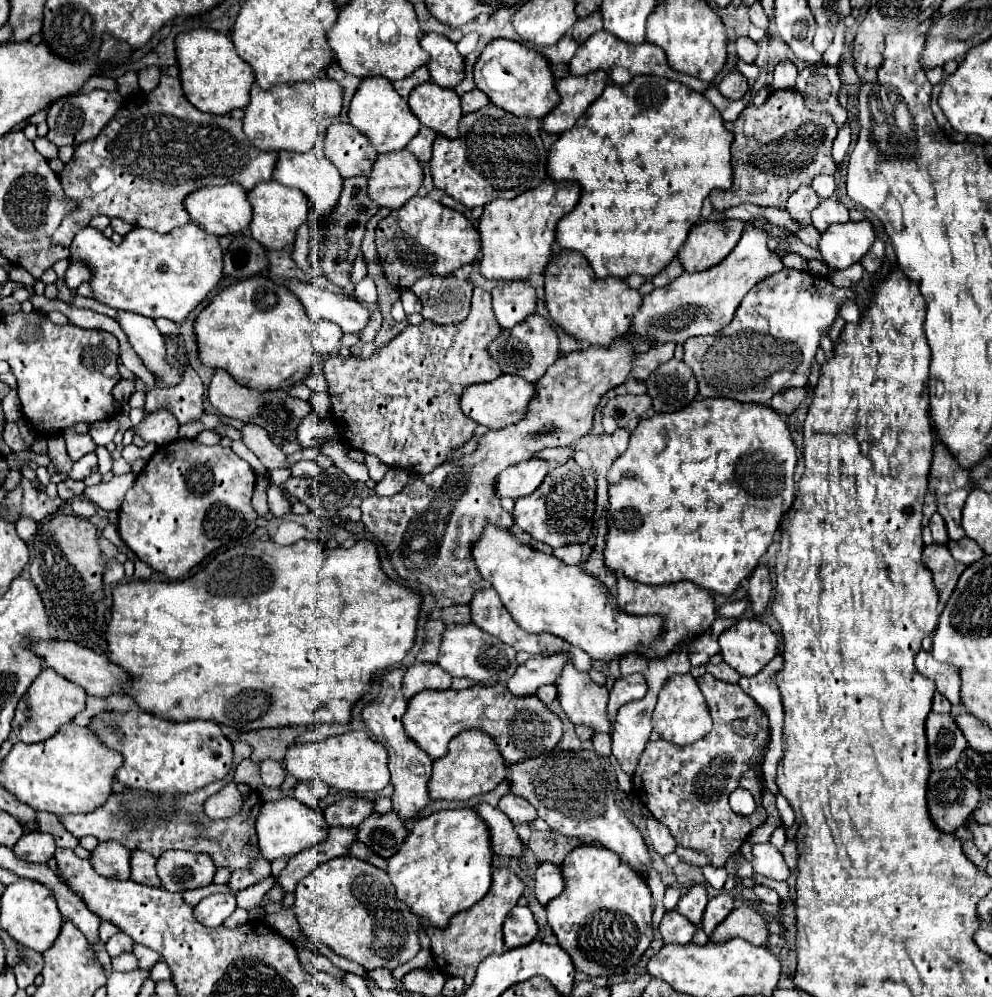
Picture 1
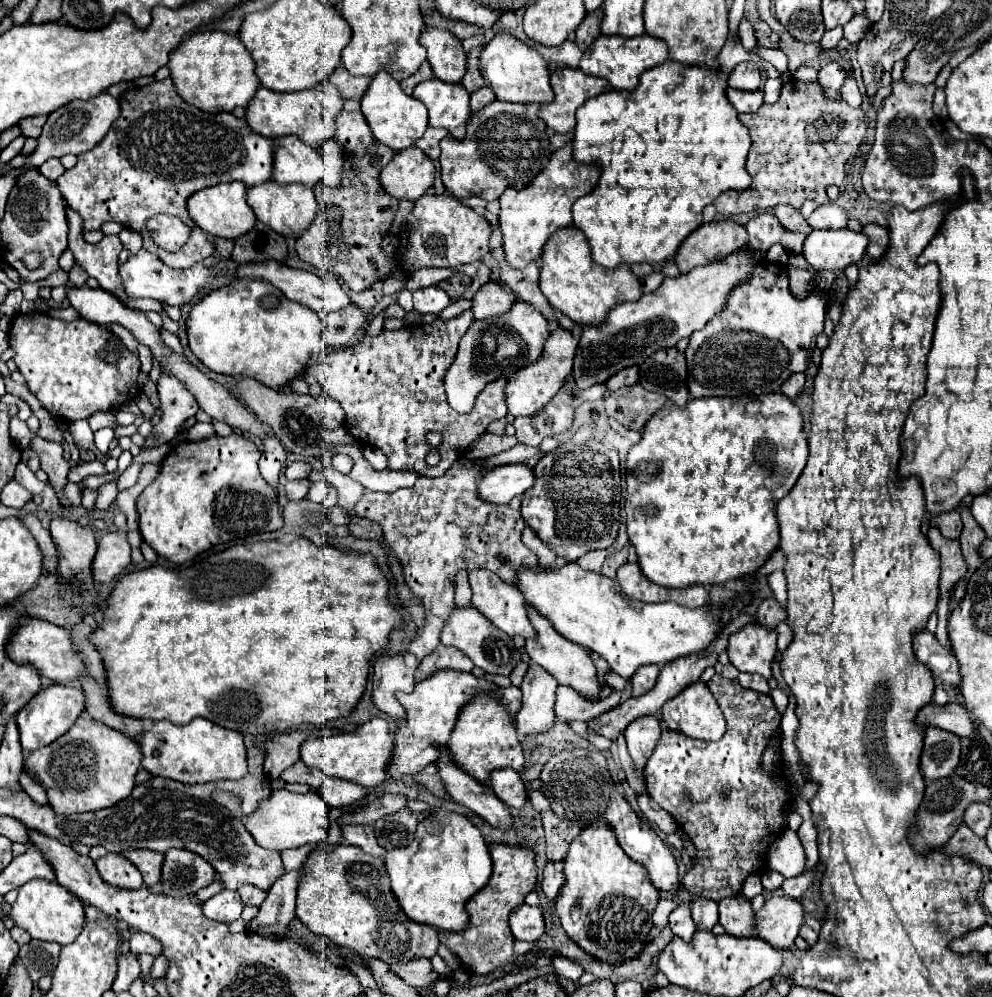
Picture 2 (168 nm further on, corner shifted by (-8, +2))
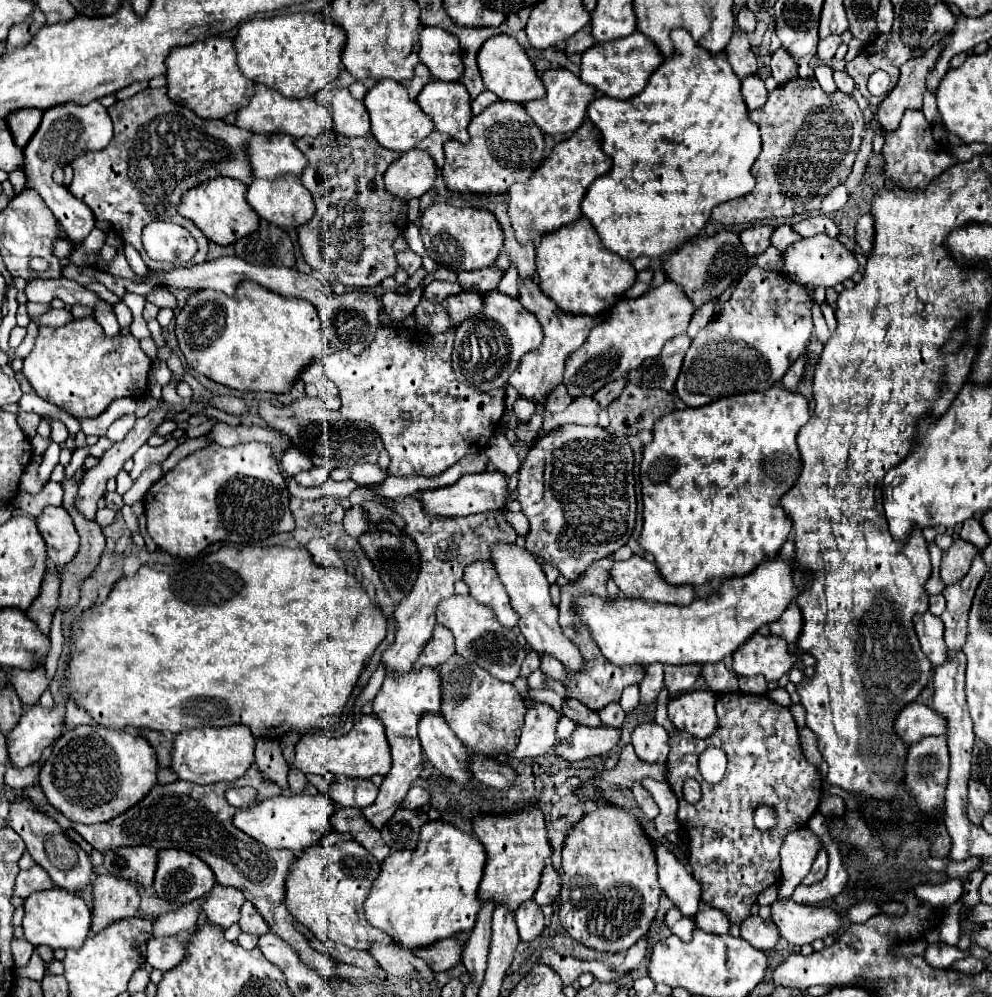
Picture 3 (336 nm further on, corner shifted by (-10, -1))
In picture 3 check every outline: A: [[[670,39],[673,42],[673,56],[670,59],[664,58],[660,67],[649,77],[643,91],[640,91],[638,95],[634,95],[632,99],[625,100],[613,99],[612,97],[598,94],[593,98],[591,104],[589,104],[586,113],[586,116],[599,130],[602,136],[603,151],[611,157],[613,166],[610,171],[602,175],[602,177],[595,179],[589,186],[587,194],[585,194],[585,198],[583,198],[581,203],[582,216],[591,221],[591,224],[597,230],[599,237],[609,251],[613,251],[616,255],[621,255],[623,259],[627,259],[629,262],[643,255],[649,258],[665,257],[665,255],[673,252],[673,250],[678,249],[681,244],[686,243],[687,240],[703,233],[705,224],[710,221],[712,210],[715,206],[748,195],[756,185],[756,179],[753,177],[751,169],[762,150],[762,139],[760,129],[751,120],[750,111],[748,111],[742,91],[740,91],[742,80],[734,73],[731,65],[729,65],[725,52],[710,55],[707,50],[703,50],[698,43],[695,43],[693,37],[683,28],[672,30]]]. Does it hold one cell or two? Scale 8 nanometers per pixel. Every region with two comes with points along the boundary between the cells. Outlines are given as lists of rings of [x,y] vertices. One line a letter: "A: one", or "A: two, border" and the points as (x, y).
A: one

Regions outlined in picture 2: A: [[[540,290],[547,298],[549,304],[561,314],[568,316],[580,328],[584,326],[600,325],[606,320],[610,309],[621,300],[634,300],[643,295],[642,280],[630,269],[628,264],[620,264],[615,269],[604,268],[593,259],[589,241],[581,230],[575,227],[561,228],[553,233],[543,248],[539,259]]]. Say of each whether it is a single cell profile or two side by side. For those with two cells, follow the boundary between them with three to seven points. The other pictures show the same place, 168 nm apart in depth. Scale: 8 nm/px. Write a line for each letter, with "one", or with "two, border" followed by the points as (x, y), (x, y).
A: one

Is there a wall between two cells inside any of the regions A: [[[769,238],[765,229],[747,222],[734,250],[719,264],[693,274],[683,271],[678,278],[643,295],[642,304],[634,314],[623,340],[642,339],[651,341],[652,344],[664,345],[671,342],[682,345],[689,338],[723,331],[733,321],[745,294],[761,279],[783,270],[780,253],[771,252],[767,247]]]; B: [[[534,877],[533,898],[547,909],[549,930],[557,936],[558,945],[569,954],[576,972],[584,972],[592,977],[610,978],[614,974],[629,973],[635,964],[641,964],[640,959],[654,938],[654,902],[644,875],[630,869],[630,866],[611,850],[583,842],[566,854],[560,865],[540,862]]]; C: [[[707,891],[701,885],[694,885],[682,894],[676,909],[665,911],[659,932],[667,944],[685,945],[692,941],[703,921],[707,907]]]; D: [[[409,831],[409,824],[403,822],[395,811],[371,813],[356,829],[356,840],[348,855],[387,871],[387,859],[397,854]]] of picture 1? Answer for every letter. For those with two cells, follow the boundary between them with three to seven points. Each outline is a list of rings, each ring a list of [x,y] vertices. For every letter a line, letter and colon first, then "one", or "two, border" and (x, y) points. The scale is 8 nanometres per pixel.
A: one
B: two, border (560, 865), (563, 883), (562, 890), (545, 906)
C: two, border (676, 908), (694, 925), (698, 926)
D: two, border (356, 839), (362, 841), (385, 861)

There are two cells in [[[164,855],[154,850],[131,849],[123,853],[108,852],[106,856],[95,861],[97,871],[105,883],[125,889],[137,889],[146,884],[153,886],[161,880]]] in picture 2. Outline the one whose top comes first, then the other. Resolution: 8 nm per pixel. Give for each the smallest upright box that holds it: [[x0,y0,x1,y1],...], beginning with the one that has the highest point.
[[122,849,164,886],[95,852,144,889]]

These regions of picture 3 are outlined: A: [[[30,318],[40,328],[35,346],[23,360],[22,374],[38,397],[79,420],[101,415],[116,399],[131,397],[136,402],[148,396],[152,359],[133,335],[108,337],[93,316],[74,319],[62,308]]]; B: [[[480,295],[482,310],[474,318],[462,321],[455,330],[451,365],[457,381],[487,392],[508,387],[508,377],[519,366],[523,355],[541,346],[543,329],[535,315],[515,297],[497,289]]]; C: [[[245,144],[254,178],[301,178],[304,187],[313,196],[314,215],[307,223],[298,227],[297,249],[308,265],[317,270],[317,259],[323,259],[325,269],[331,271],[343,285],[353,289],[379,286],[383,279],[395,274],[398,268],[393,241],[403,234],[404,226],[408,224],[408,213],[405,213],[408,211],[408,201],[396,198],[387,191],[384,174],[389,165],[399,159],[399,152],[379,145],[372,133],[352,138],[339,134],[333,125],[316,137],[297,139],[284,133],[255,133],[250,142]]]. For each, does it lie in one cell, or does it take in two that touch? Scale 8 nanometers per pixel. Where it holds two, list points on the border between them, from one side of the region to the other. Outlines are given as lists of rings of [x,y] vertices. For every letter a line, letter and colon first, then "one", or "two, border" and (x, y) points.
A: two, border (73, 318), (60, 326), (40, 326)
B: one
C: two, border (294, 139), (294, 144), (306, 158), (306, 165), (300, 177)

